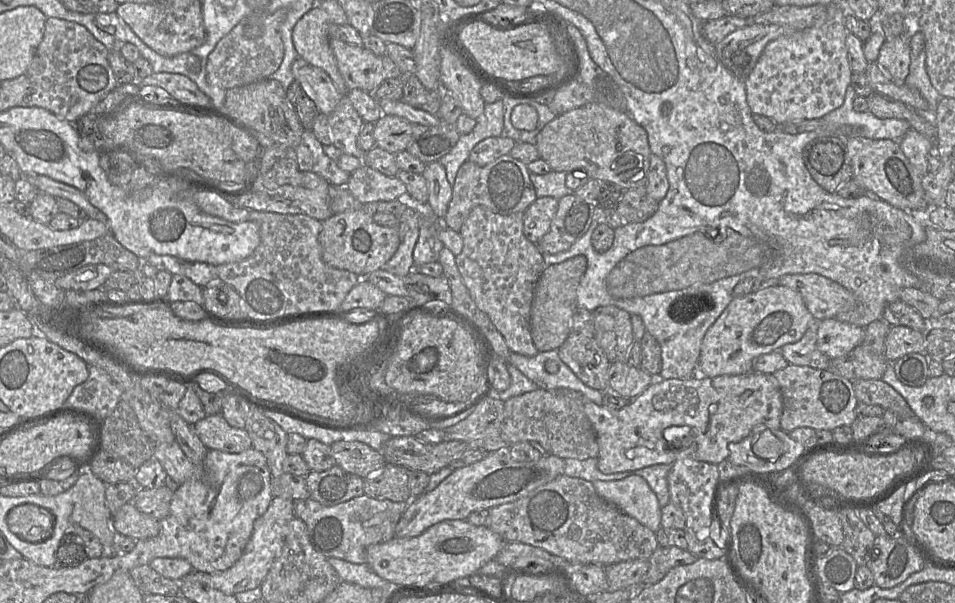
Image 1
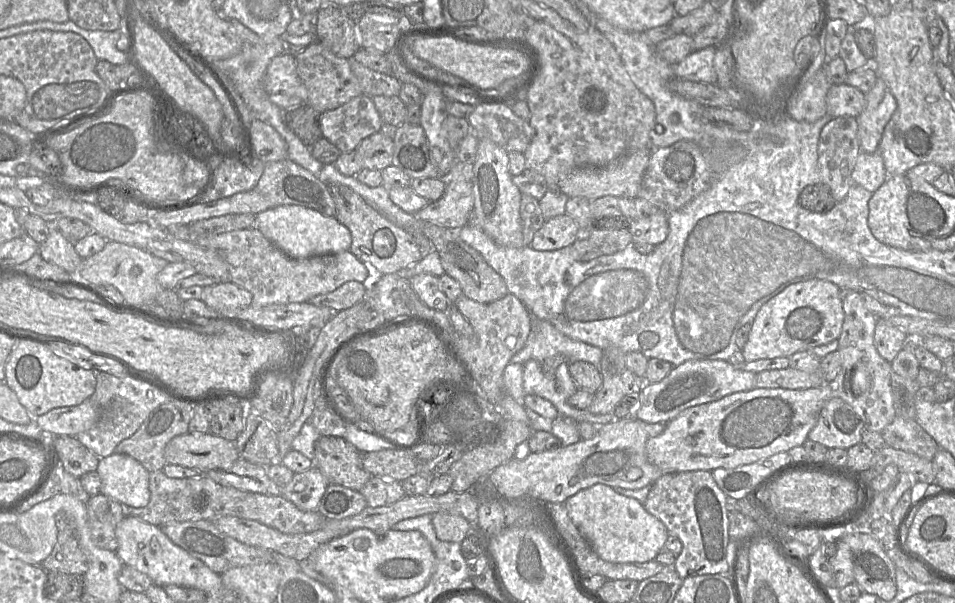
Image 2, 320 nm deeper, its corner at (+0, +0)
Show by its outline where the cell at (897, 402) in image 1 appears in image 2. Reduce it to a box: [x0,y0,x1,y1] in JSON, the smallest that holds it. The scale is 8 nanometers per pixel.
[881,416,939,460]

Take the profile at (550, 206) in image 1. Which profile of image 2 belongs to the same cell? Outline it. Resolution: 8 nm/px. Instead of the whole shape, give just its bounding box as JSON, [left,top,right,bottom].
[530,213,583,251]

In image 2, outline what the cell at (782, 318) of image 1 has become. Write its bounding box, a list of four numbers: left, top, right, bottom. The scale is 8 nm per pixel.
[739,279,844,362]

